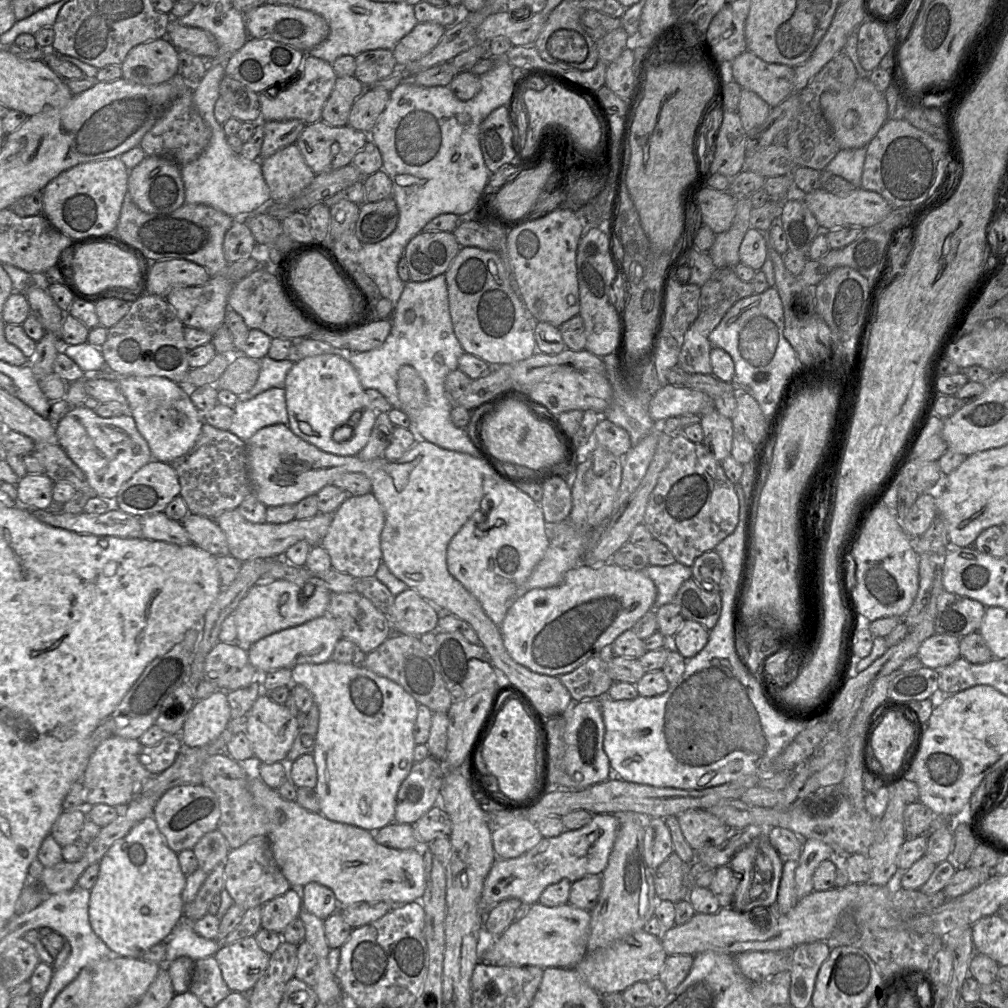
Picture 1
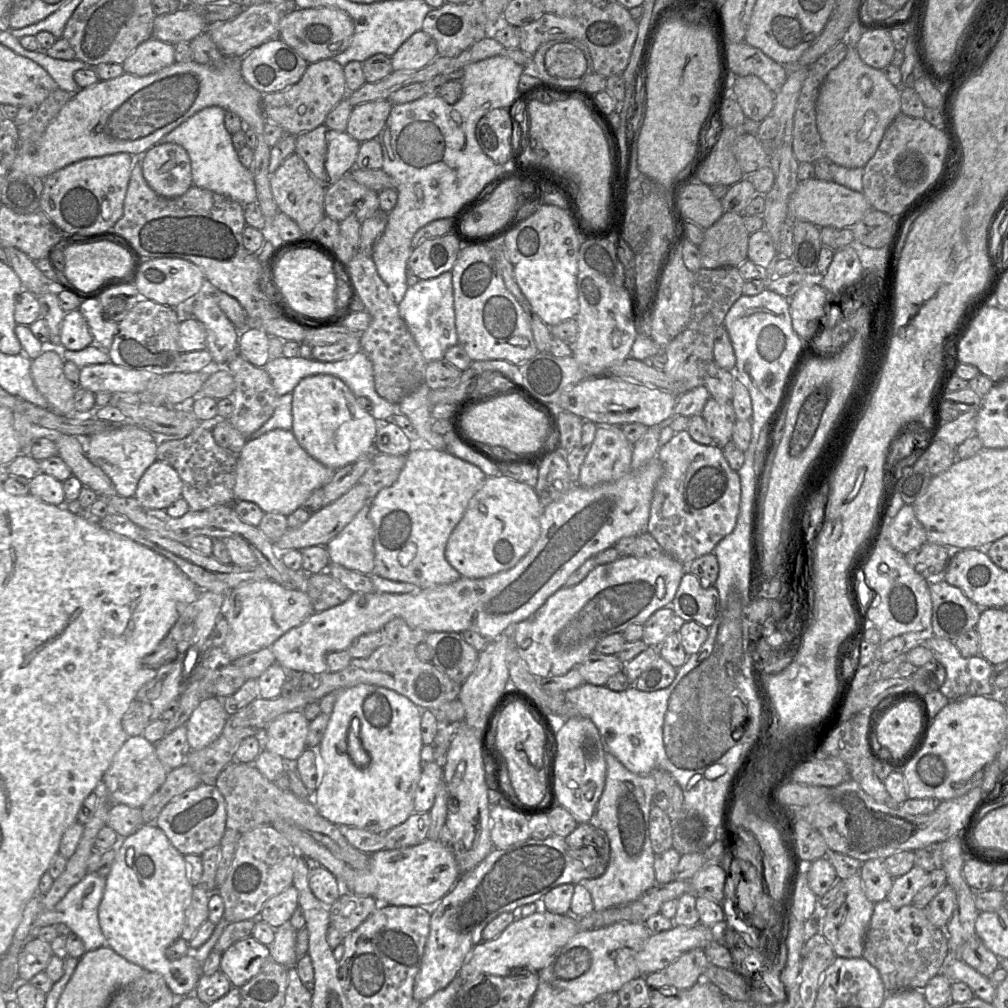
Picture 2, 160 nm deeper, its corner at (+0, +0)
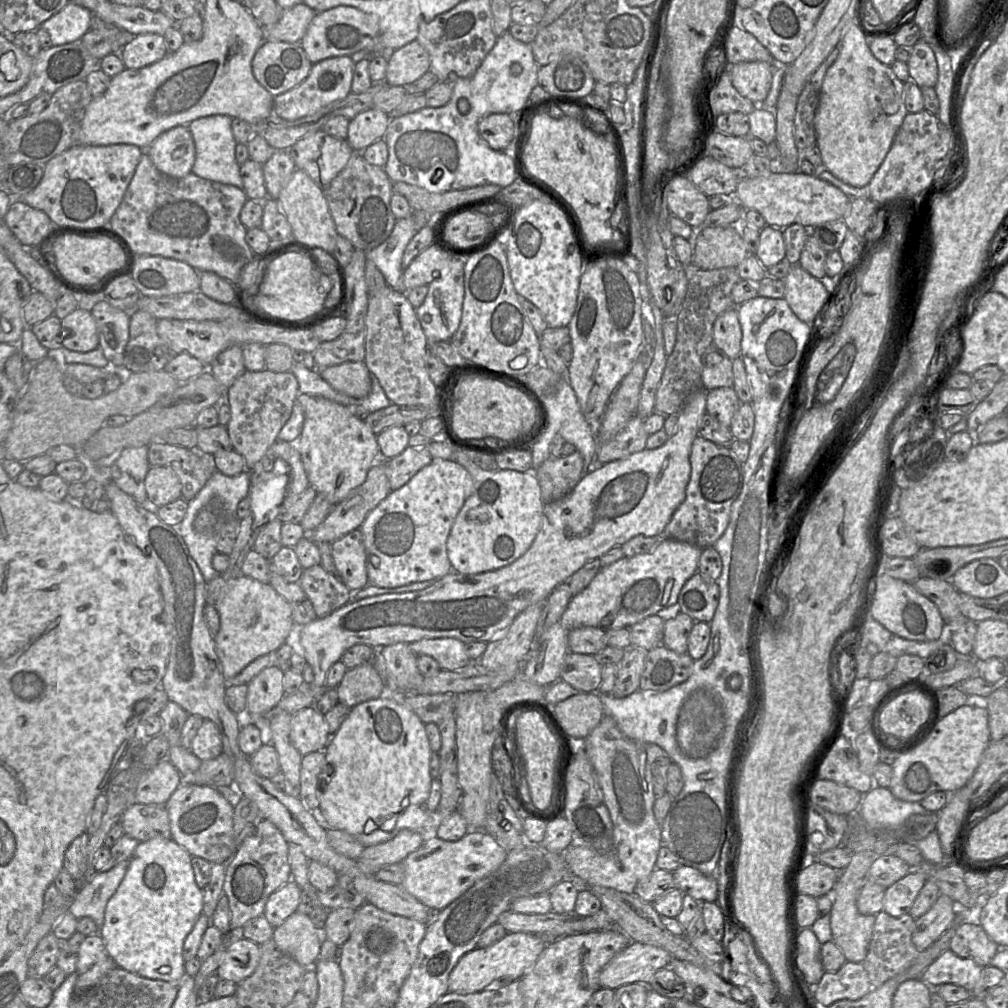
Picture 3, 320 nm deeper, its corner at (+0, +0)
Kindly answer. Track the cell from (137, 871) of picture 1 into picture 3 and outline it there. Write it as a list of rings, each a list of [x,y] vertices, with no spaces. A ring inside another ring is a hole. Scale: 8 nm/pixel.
[[[154,838],[139,842],[127,860],[127,870],[105,908],[104,923],[99,934],[107,954],[116,965],[136,975],[179,983],[186,974],[183,957],[185,938],[203,913],[203,890],[195,881],[192,856],[173,839]]]

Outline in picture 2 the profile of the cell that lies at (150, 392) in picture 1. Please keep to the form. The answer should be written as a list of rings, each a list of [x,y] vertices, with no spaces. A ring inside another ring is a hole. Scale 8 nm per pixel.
[[[113,363],[92,364],[80,370],[80,387],[93,393],[142,393],[154,373],[130,370]]]

